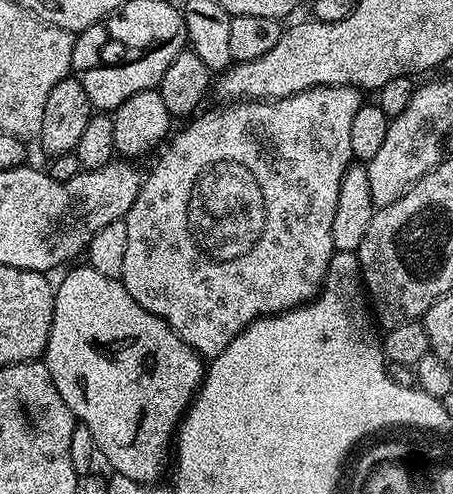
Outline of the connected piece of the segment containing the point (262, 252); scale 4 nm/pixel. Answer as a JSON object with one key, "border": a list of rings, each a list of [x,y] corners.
{"border":[[[313,87],[283,99],[230,101],[225,105],[218,105],[222,107],[215,111],[203,110],[197,117],[191,118],[187,122],[191,123],[165,144],[158,164],[151,169],[150,175],[148,171],[143,178],[140,193],[136,201],[132,201],[132,209],[128,209],[126,214],[124,222],[128,229],[128,253],[124,253],[121,280],[128,293],[132,293],[132,297],[136,297],[136,301],[144,309],[148,309],[148,313],[159,315],[193,351],[207,360],[224,353],[224,349],[228,349],[230,342],[249,323],[309,303],[322,290],[330,258],[334,256],[332,217],[336,217],[336,197],[340,197],[340,181],[352,165],[352,117],[356,117],[356,113],[364,105],[362,98],[363,92],[356,87]]]}

